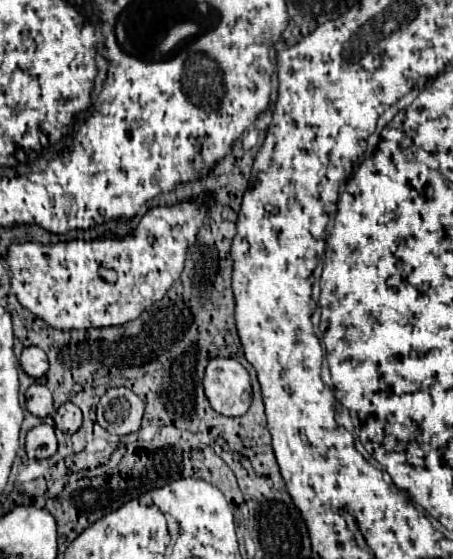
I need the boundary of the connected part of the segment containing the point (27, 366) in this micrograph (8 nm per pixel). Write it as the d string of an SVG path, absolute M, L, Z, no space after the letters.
M26 347L26 349L22 351L20 365L22 365L22 369L24 369L30 377L34 377L34 379L40 379L40 377L48 371L48 367L50 367L46 353L44 353L42 349L38 349L38 347Z

